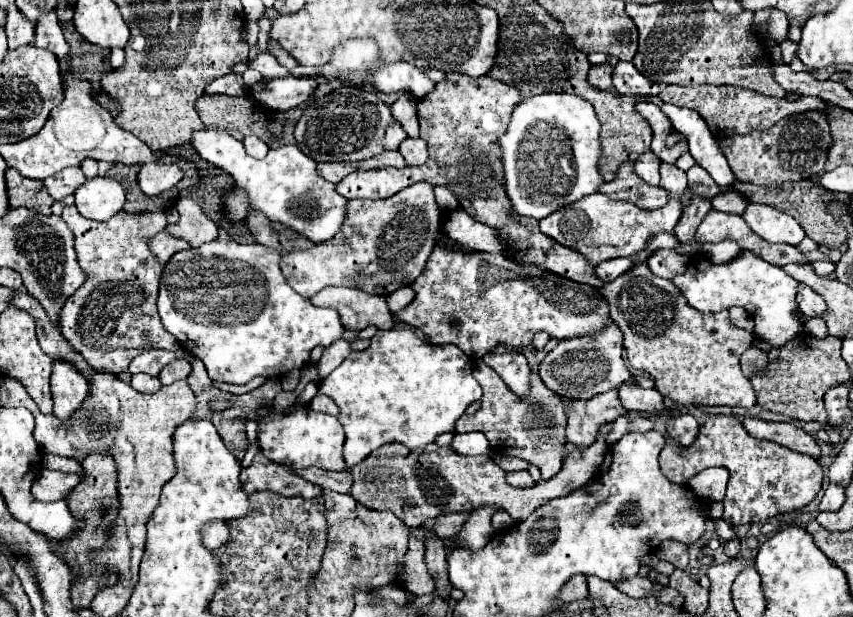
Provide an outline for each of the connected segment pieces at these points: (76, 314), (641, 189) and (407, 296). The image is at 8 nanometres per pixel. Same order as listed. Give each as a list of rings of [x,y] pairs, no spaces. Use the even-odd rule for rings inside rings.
[[[65,207],[63,215],[65,223],[75,235],[75,253],[77,263],[87,275],[87,281],[65,301],[63,309],[59,311],[59,327],[63,337],[73,345],[77,353],[85,357],[85,361],[93,367],[97,373],[111,373],[121,375],[127,373],[129,363],[149,349],[177,349],[177,339],[163,327],[159,313],[157,313],[157,291],[159,291],[159,277],[161,277],[161,265],[153,257],[151,249],[147,247],[147,239],[153,233],[159,233],[165,229],[167,219],[165,213],[127,213],[119,211],[109,221],[91,221],[79,215],[77,207]]]
[[[633,161],[621,163],[615,179],[605,183],[601,187],[601,191],[609,193],[609,197],[619,197],[619,193],[621,193],[643,209],[657,209],[657,207],[665,205],[665,201],[669,199],[669,193],[663,187],[653,187],[635,173]]]
[[[401,287],[401,289],[387,295],[387,305],[395,313],[397,309],[403,309],[405,305],[409,305],[413,301],[413,297],[415,297],[415,293],[411,287]]]

